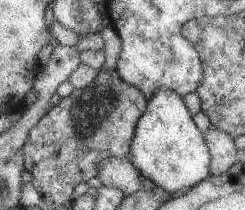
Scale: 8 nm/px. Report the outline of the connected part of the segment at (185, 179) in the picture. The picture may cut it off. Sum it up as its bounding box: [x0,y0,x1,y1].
[131,90,211,194]

